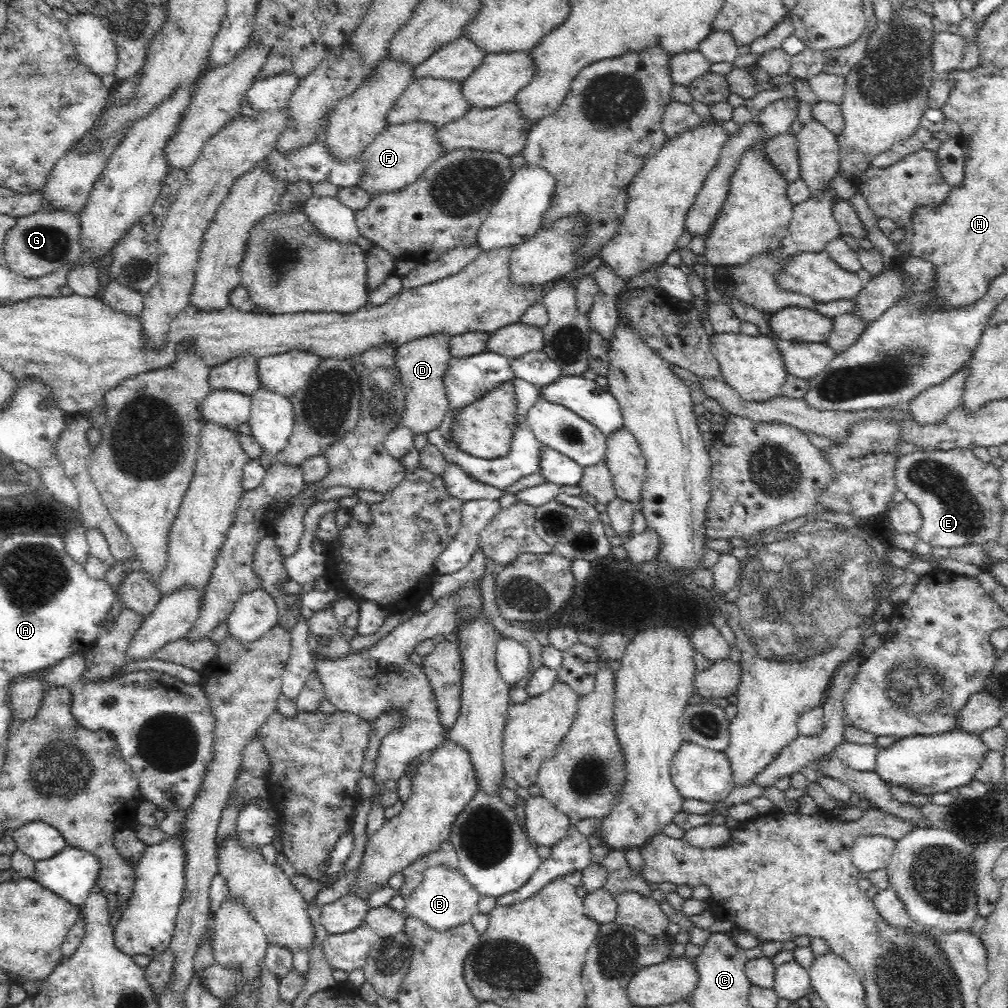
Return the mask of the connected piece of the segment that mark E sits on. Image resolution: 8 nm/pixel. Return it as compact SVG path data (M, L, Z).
M952 449L952 450L923 450L923 451L916 451L910 454L905 454L900 456L898 462L896 463L895 468L895 479L896 479L896 486L906 494L907 498L910 499L912 502L915 502L918 505L919 511L921 512L921 517L923 518L923 522L921 523L920 530L917 530L917 537L922 542L927 542L931 544L935 548L938 549L945 549L946 551L950 550L951 548L963 547L964 545L971 545L971 544L981 544L987 543L988 540L992 540L993 538L998 537L1001 531L1002 526L1002 519L1005 513L1004 507L1002 507L1002 503L1000 503L999 499L999 488L1000 488L1000 473L999 469L994 467L992 463L983 462L978 457L972 453L972 449Z

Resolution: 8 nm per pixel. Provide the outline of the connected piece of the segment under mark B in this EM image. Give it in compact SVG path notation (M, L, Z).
M431 866L425 870L422 882L405 899L404 916L420 919L424 925L437 931L470 923L473 914L478 913L479 894L475 887L463 877L459 870L443 866Z

